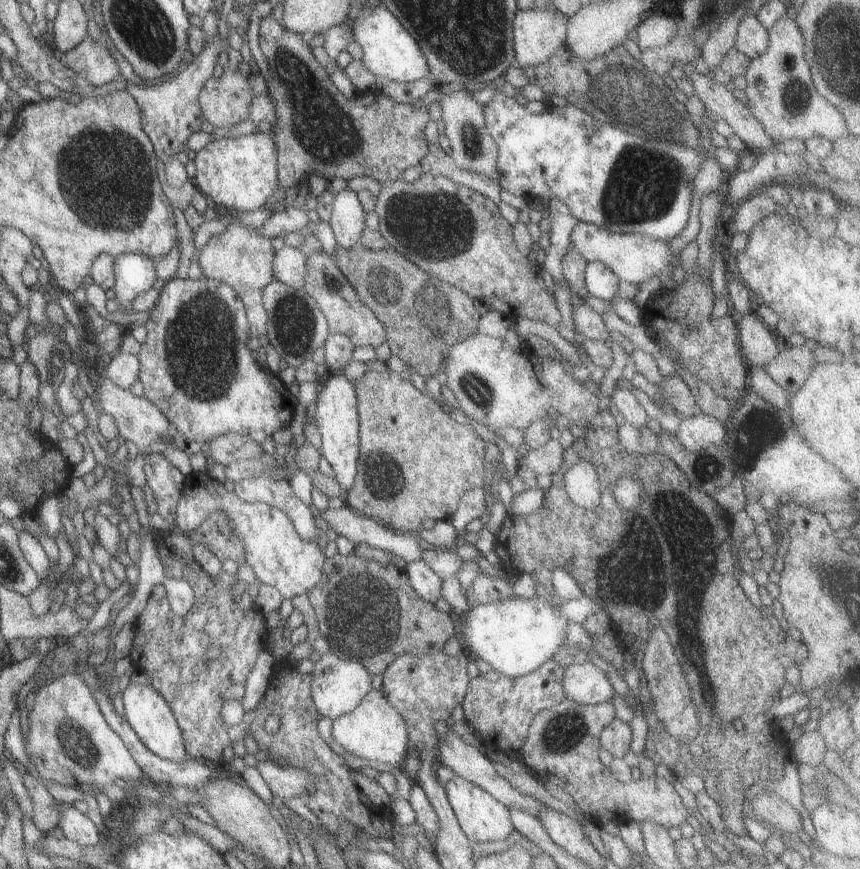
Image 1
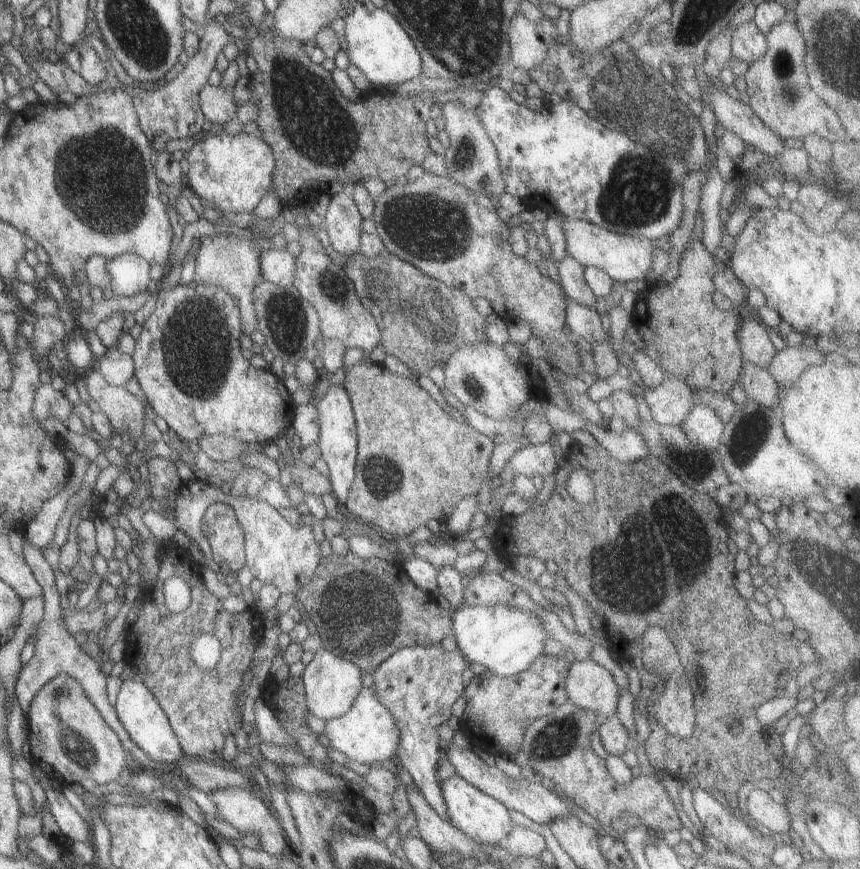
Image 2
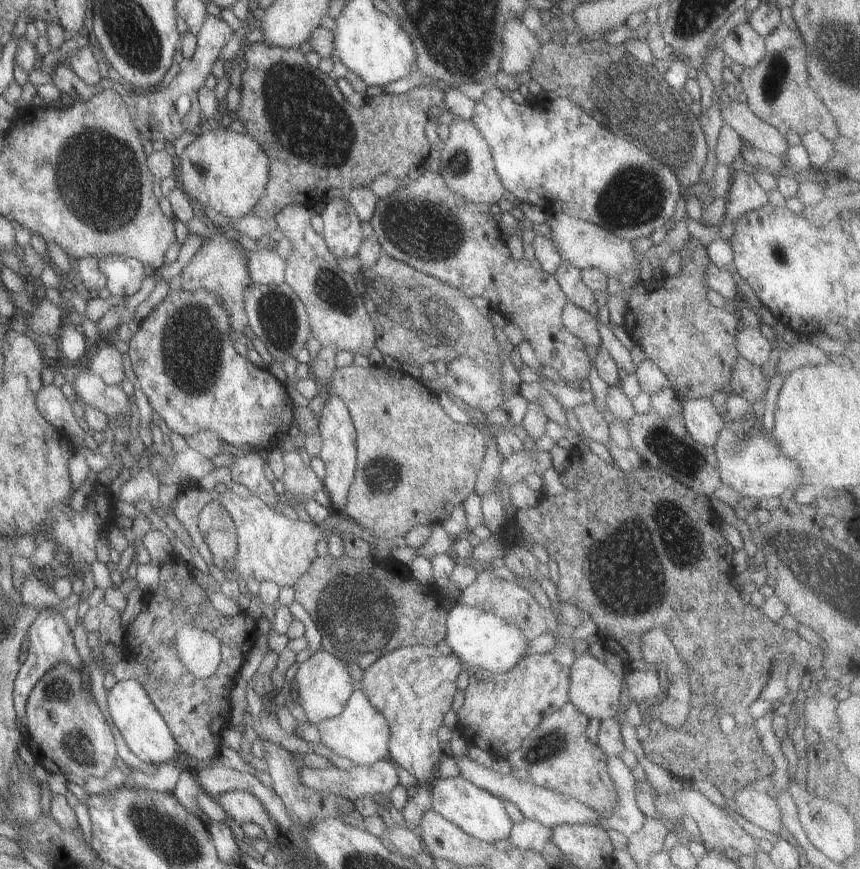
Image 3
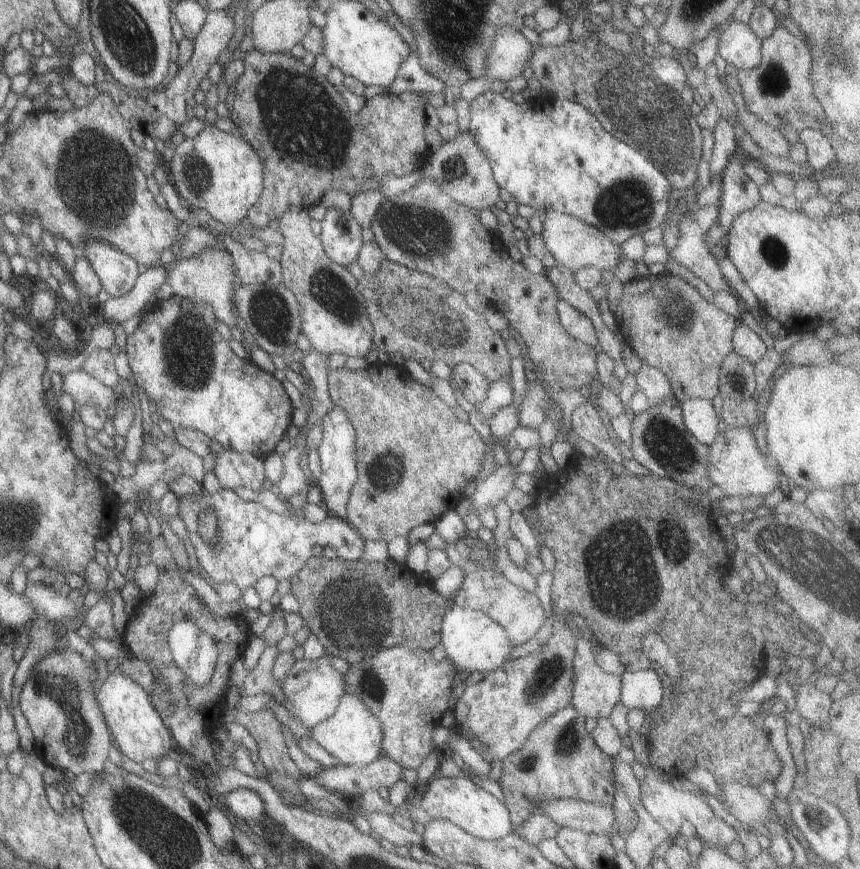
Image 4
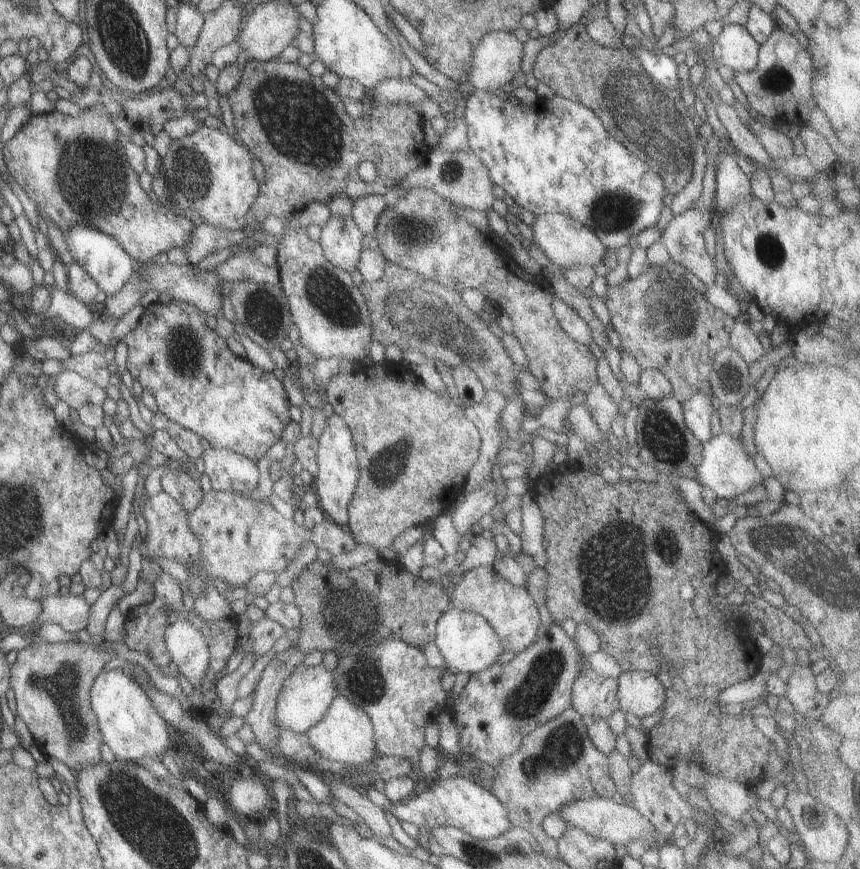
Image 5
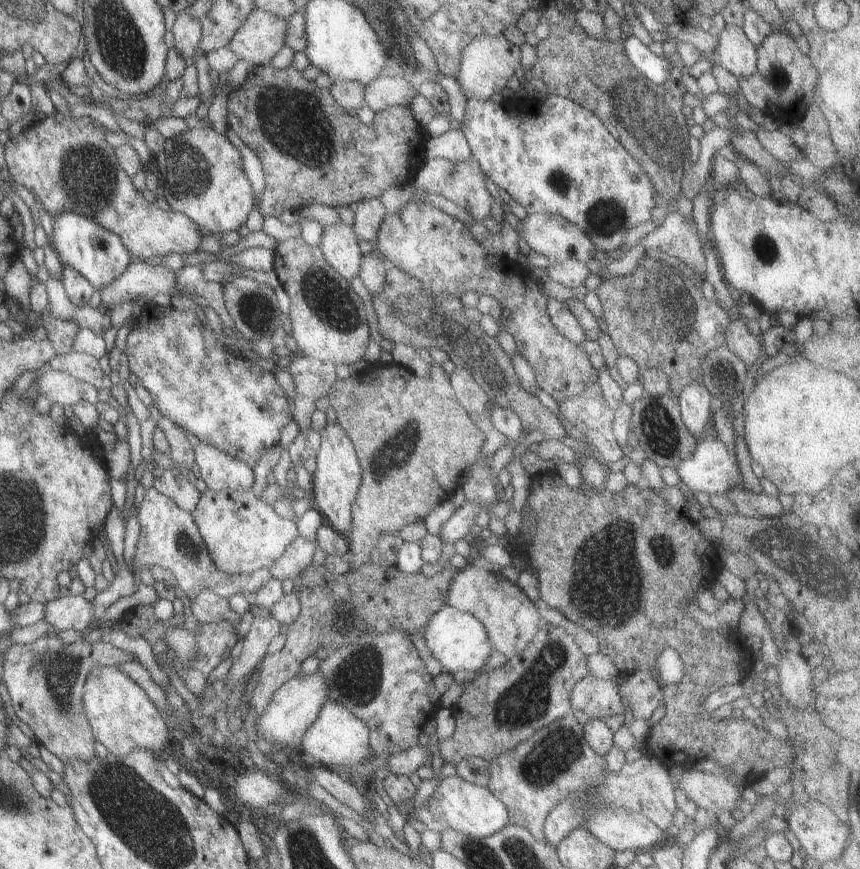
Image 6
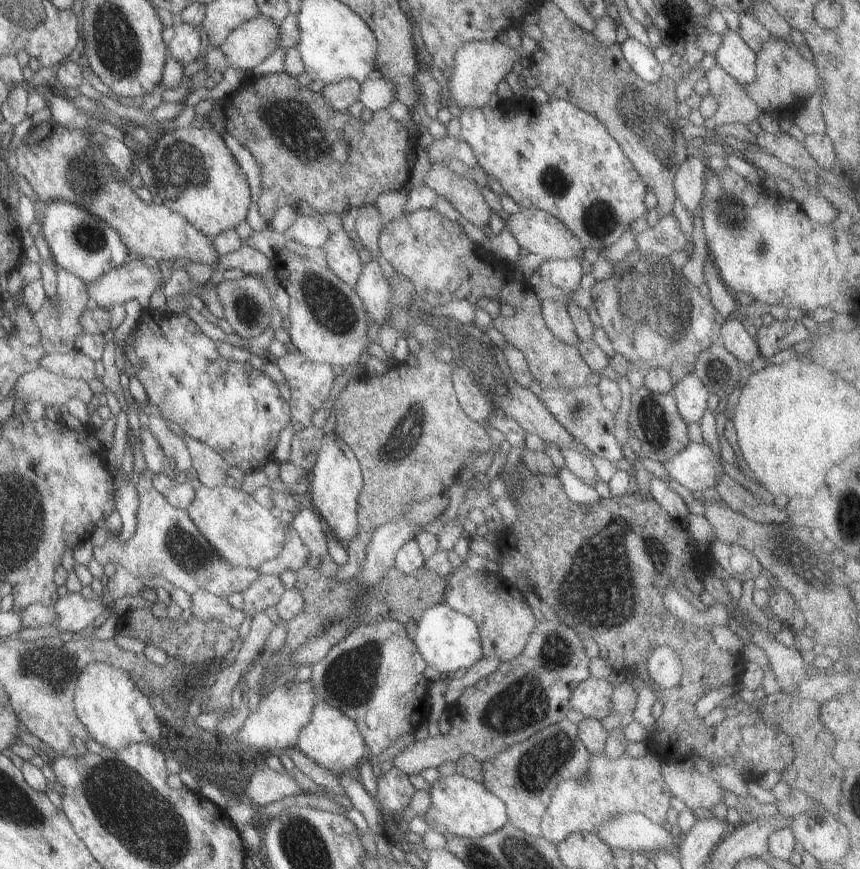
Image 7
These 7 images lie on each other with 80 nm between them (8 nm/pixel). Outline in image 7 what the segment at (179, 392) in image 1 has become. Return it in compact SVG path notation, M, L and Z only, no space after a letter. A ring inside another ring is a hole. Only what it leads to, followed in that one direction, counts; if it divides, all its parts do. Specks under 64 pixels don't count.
M142 309L136 327L134 328L134 333L133 336L135 336L135 338L133 338L133 342L122 346L124 354L127 357L129 364L133 367L133 373L135 374L136 379L141 383L141 386L145 390L148 402L156 409L158 414L168 423L172 422L173 424L176 424L186 436L205 444L205 446L211 448L215 454L219 454L221 460L223 460L227 466L239 468L239 472L244 472L245 474L261 469L271 458L276 441L278 440L278 435L289 425L290 420L290 407L288 406L288 402L280 396L276 384L263 372L252 368L247 362L237 362L233 359L225 360L225 358L219 356L216 352L214 342L209 340L207 336L204 336L194 322L185 314L173 316L168 313L168 311L156 314L156 311Z

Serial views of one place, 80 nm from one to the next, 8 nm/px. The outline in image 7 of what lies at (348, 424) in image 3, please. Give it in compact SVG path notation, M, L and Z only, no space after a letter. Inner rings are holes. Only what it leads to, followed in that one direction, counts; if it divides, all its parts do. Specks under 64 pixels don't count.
M331 433L323 434L315 463L308 476L307 504L317 510L324 529L337 542L349 542L357 532L357 498L362 488L359 464L343 440Z

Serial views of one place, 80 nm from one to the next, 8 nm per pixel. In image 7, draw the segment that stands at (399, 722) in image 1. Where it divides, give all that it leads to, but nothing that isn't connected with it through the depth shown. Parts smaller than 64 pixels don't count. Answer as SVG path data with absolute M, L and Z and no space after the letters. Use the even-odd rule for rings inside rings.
M316 702L307 723L298 732L294 748L335 776L346 774L354 766L359 766L369 755L359 730L355 728L355 722L343 716L337 708L331 708L323 702Z

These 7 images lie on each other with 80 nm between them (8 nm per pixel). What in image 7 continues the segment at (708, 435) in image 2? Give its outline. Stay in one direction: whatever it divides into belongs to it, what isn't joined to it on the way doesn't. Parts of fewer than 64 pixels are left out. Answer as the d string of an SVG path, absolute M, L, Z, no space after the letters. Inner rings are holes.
M685 374L679 382L673 384L669 394L674 399L683 423L700 422L710 394L696 375Z

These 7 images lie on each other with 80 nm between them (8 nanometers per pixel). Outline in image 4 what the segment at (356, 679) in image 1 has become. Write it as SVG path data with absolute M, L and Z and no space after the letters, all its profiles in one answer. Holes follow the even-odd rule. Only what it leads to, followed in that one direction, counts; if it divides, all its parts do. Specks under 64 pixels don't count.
M325 654L316 660L295 661L280 683L284 695L284 704L281 702L281 706L303 728L312 728L315 724L331 716L335 712L341 696L345 695L343 676L329 665L328 658L329 656Z

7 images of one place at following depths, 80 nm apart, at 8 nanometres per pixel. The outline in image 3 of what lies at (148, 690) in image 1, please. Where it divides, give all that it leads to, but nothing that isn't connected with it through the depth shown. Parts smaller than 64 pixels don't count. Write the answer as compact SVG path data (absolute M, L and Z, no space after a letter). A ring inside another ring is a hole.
M134 679L117 681L109 692L106 691L105 706L115 730L139 760L155 766L159 763L175 761L177 743L173 740L163 717L157 712L142 684Z

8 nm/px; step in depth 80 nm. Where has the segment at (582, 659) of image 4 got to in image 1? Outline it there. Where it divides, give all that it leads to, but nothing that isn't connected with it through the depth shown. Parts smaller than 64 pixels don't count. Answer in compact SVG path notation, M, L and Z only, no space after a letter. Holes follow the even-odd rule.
M585 660L563 668L562 687L565 698L582 705L611 701L613 688L598 667Z

